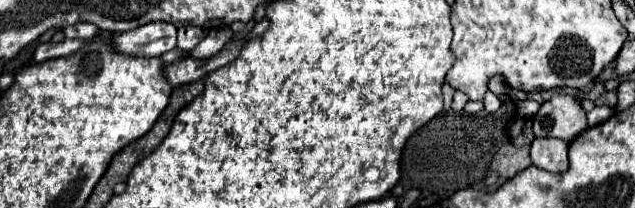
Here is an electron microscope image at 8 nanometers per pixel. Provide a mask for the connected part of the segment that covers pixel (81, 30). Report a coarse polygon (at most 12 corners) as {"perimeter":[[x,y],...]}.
{"perimeter":[[91,22],[67,26],[67,38],[93,38],[99,30]]}

